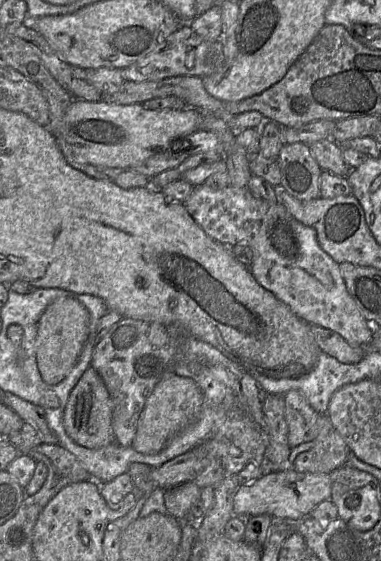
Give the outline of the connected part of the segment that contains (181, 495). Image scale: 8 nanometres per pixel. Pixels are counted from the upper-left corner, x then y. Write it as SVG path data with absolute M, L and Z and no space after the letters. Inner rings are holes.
M189 481L167 489L164 492L164 501L168 514L179 522L191 519L191 507L200 499L201 489Z

